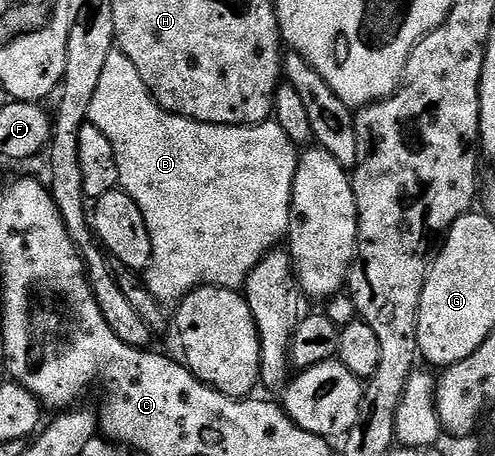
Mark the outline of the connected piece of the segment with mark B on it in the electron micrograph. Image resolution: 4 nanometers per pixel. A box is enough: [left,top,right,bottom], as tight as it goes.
[88,48,298,304]

